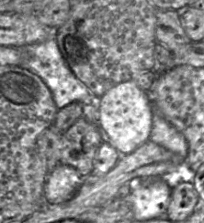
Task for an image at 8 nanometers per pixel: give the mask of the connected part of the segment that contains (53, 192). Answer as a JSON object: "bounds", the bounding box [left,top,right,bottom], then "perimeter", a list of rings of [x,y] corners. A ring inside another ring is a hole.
{"bounds":[44,164,82,204],"perimeter":[[[58,164],[47,176],[44,186],[44,201],[61,204],[68,201],[77,191],[82,177],[69,165]]]}

